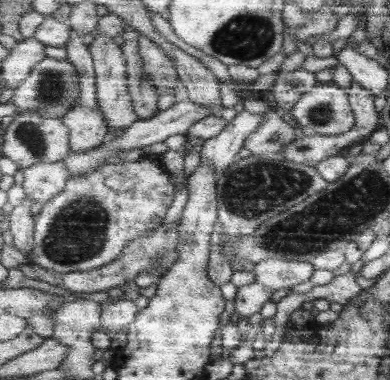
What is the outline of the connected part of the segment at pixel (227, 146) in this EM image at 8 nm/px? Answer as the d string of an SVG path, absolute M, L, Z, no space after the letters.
M243 109L231 119L225 128L215 136L205 141L202 152L202 164L211 164L220 174L231 163L238 150L244 147L245 140L265 122L263 114L253 114Z

